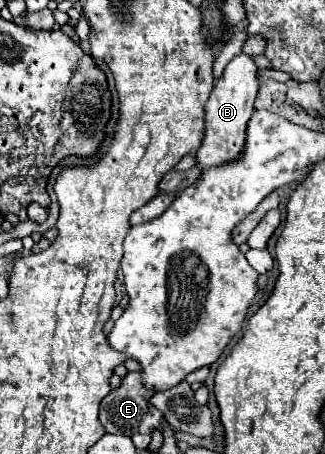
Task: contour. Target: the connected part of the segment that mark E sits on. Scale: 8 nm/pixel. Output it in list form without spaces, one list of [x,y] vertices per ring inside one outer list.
[[[127,373],[127,377],[123,377],[121,387],[111,391],[103,399],[101,411],[99,411],[101,425],[105,427],[107,433],[129,435],[129,437],[135,433],[151,433],[155,429],[163,429],[161,427],[163,413],[151,405],[151,397],[153,397],[153,391],[141,383],[141,373]]]

